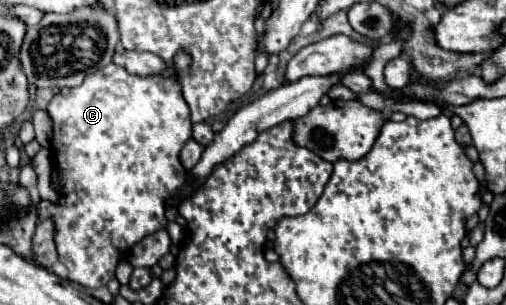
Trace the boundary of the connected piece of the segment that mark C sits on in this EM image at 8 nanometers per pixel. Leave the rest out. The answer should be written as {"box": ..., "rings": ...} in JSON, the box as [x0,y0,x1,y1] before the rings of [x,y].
{"box":[38,52,192,288],"rings":[[[178,52],[174,56],[174,62],[168,66],[168,72],[170,72],[170,78],[162,78],[162,76],[150,76],[150,78],[142,78],[142,76],[132,76],[128,72],[124,72],[124,68],[116,66],[114,62],[110,62],[106,68],[94,72],[92,76],[86,76],[84,82],[76,88],[72,88],[68,94],[56,94],[52,98],[52,102],[48,104],[48,114],[54,122],[54,138],[52,138],[52,156],[56,160],[56,164],[60,166],[62,170],[62,176],[60,176],[60,184],[52,188],[58,190],[60,194],[60,202],[58,204],[52,204],[52,202],[46,202],[42,200],[38,204],[38,212],[40,212],[40,218],[52,218],[54,224],[56,224],[56,250],[58,250],[58,260],[68,268],[68,280],[70,282],[76,282],[80,284],[82,288],[100,288],[100,286],[106,286],[110,278],[114,278],[114,270],[118,266],[118,262],[122,258],[128,256],[128,250],[140,242],[146,234],[154,234],[156,230],[164,228],[168,222],[164,218],[164,200],[168,200],[170,196],[174,196],[184,184],[186,184],[186,170],[182,168],[180,164],[180,150],[182,146],[192,138],[192,122],[190,122],[190,108],[182,96],[182,88],[180,88],[180,82],[178,82],[178,70],[188,70],[190,68],[190,56],[184,54],[184,52]]]}

